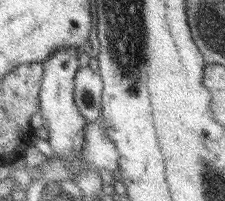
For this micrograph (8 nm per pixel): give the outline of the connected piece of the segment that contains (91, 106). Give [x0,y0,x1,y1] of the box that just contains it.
[74,68,102,122]

